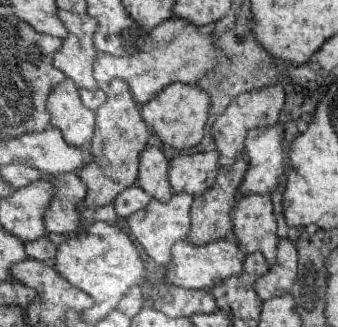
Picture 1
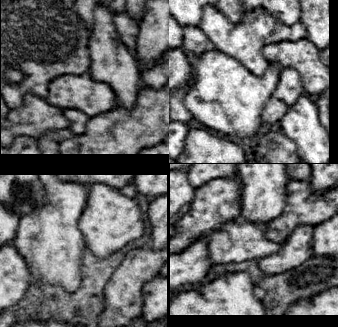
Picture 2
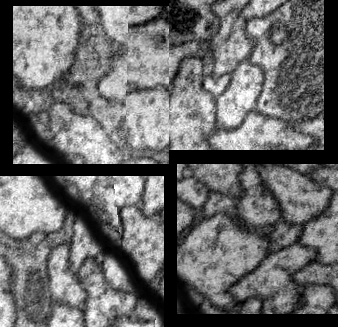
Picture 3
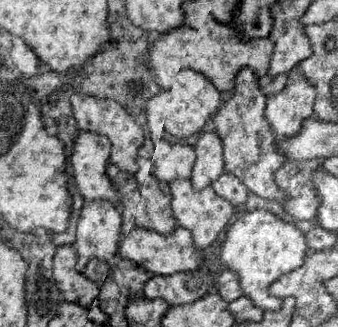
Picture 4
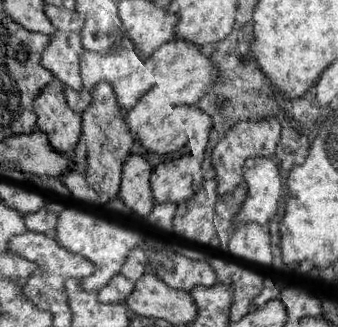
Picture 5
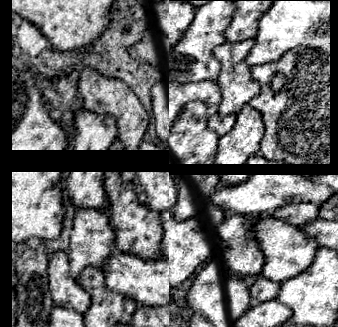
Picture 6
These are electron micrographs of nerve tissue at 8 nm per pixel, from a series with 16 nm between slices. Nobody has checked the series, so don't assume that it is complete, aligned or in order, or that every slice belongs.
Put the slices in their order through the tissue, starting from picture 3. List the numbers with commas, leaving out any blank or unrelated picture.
3, 2, 6, 1, 5, 4

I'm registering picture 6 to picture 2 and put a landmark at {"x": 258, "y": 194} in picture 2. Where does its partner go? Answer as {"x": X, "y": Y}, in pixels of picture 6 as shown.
{"x": 132, "y": 270}

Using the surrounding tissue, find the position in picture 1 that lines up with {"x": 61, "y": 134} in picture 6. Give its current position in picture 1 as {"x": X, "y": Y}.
{"x": 296, "y": 145}

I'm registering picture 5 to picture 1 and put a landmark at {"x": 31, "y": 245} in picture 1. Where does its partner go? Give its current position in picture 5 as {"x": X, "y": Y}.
{"x": 32, "y": 217}

